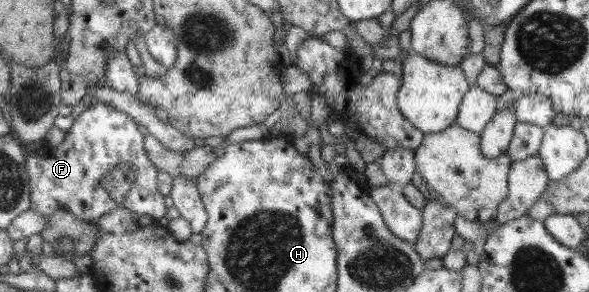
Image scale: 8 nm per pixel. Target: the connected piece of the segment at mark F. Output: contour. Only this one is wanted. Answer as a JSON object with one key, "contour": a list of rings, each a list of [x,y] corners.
{"contour":[[[93,102],[86,109],[75,117],[72,128],[66,132],[66,139],[56,147],[48,147],[42,144],[37,151],[28,154],[26,152],[26,169],[29,178],[31,209],[39,211],[44,217],[50,217],[58,209],[67,209],[78,219],[85,222],[98,221],[101,215],[117,208],[116,201],[110,198],[108,191],[102,187],[100,179],[104,178],[111,169],[118,168],[118,164],[128,164],[129,169],[134,170],[136,179],[134,185],[128,191],[128,197],[124,199],[123,207],[133,211],[134,215],[140,218],[142,215],[159,220],[167,213],[164,204],[164,196],[158,191],[159,170],[150,162],[144,150],[144,135],[138,130],[138,125],[130,118],[130,115],[116,110],[110,104]]]}

